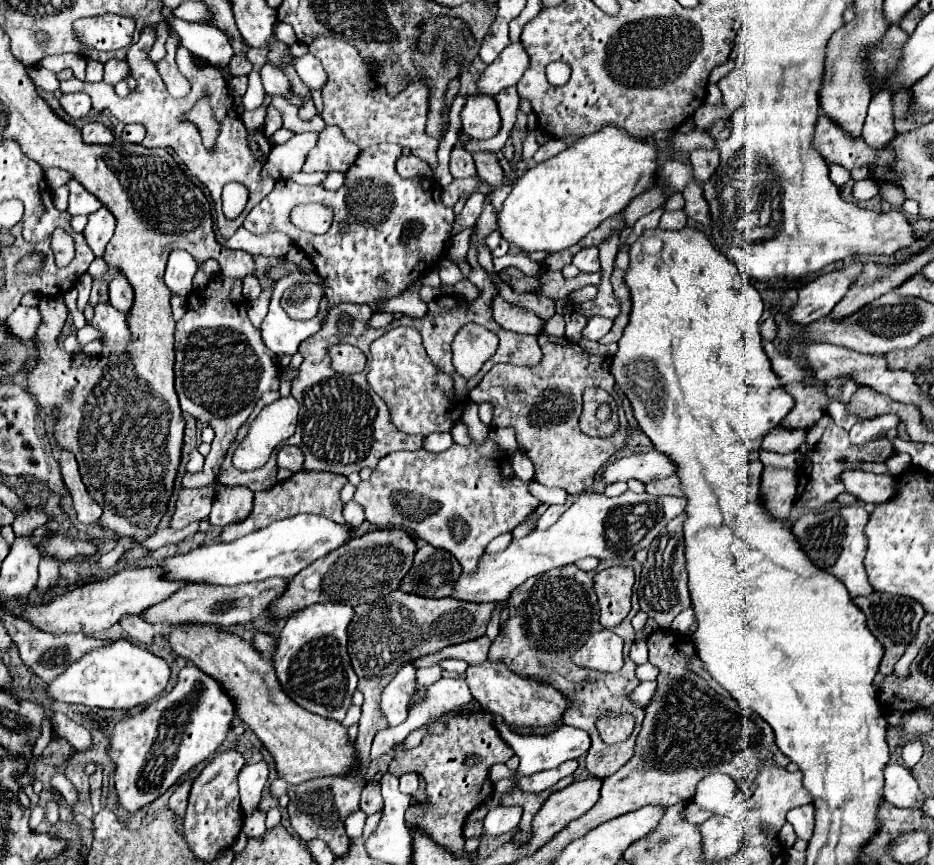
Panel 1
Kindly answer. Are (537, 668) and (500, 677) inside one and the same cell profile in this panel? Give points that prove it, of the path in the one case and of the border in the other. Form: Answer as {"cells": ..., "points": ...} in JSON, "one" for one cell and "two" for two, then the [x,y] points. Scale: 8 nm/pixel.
{"cells":"two","points":[[488,659],[492,662],[505,664],[509,671],[518,676],[528,677],[529,679],[549,684],[564,698]]}

